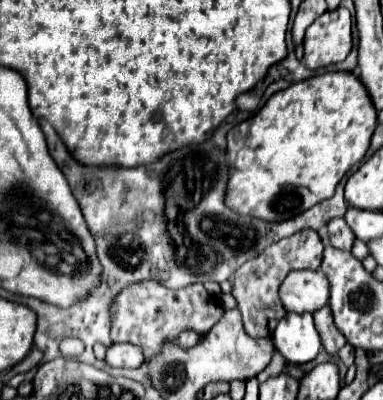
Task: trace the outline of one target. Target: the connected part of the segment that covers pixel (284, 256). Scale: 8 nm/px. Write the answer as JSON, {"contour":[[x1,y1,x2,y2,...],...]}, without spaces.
{"contour":[[304,229,292,237,272,243,258,257,250,259,240,269,236,269,236,273,232,277,232,295,244,317,246,333,254,339,272,337,278,321,284,319,288,313,278,297,278,289,280,289,284,277,294,269,318,269,320,263,322,263,322,241,316,231]]}

